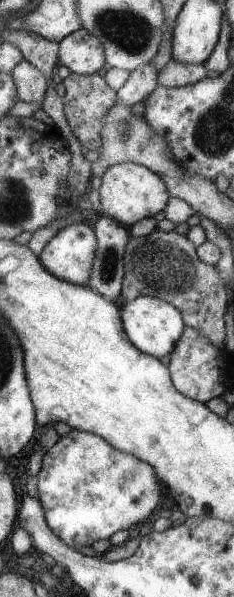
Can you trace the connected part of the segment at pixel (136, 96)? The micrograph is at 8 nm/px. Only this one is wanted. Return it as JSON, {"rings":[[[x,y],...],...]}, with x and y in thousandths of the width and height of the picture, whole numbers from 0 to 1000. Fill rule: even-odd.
{"rings":[[[645,104],[611,112],[573,114],[526,144],[496,151],[513,173],[560,179],[581,171],[611,169],[667,147],[662,121],[662,109]]]}

